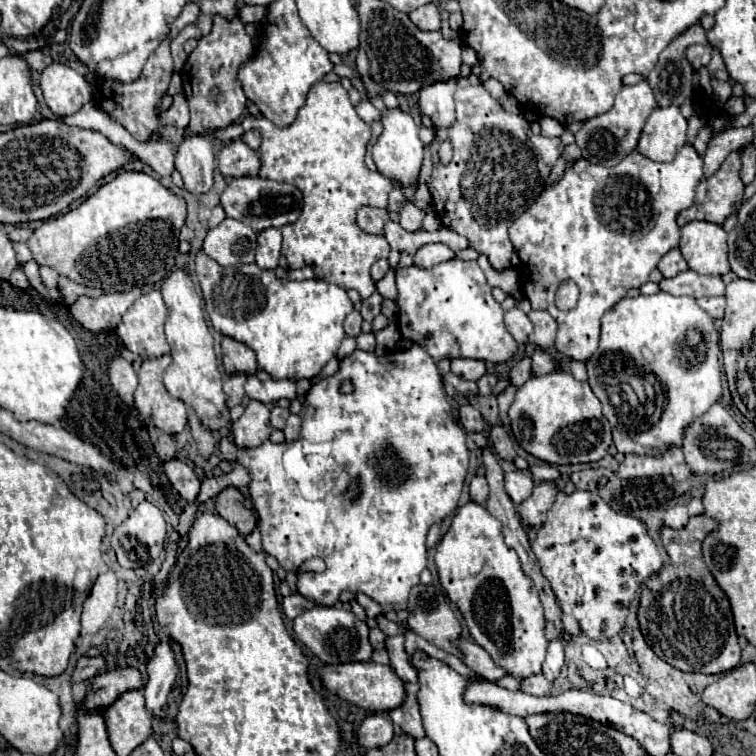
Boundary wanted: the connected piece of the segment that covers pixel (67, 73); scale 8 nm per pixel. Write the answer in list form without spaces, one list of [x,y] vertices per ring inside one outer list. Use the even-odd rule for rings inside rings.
[[[50,63],[40,73],[40,87],[44,91],[46,105],[58,117],[76,113],[92,99],[92,85],[64,63]]]

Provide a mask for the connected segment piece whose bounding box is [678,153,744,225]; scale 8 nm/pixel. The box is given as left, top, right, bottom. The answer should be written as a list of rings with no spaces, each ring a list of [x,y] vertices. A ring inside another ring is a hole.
[[[730,153],[724,165],[720,165],[712,177],[698,185],[694,205],[678,215],[678,225],[686,225],[694,219],[722,225],[744,195],[744,183],[740,181],[738,171],[740,155]]]

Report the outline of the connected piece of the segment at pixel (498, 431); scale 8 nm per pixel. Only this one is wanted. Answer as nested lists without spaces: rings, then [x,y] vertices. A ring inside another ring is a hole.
[[[492,425],[488,439],[490,439],[492,449],[494,449],[504,461],[514,461],[516,451],[514,451],[514,447],[512,447],[510,437],[506,435],[506,431],[504,431],[500,425]]]

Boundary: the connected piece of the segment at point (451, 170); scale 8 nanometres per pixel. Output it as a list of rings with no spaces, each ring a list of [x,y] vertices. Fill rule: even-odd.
[[[460,77],[454,99],[454,127],[438,129],[430,145],[434,171],[428,185],[434,197],[434,211],[442,225],[464,235],[468,245],[486,255],[496,271],[504,271],[510,267],[510,257],[514,253],[508,229],[540,195],[564,145],[560,137],[534,135],[530,123],[522,115],[506,113],[482,83],[472,85],[468,79]],[[442,141],[454,145],[454,155],[448,165],[442,165],[438,159],[438,145]]]

